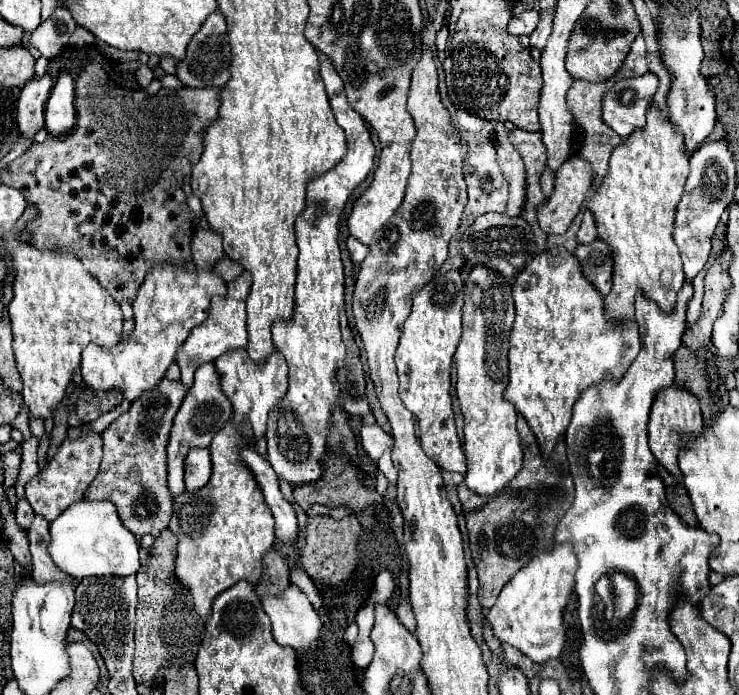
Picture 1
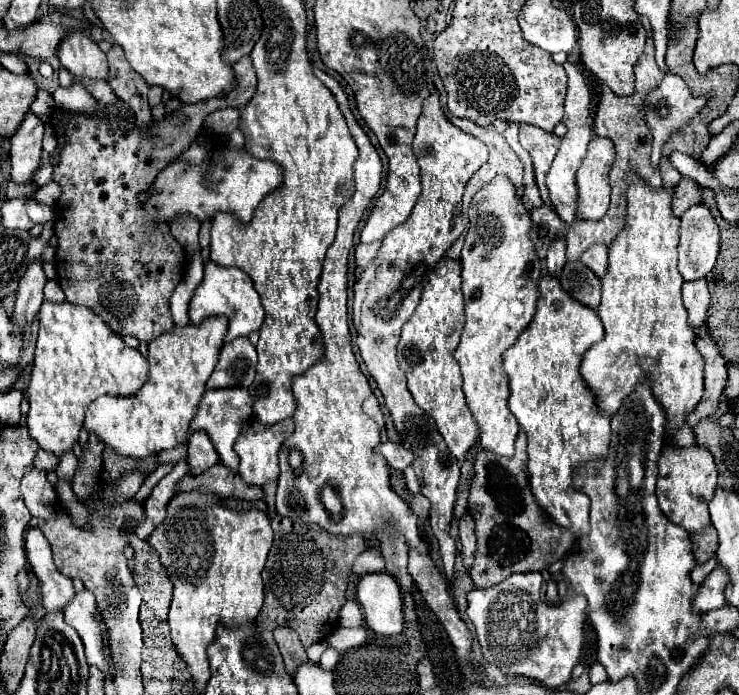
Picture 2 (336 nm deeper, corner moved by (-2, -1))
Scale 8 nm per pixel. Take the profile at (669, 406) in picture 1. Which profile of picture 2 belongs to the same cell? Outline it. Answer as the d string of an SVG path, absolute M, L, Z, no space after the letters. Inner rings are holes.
M698 444L688 448L666 446L658 462L658 484L656 484L656 496L662 512L684 530L700 532L710 524L708 502L714 496L716 476L718 474L716 474L714 458L704 446Z

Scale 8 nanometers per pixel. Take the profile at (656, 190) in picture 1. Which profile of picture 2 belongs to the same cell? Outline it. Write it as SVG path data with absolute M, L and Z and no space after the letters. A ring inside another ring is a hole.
M632 168L628 172L626 198L628 198L626 224L614 238L614 242L608 246L608 270L606 276L602 278L602 302L596 310L604 324L604 340L594 344L584 354L580 374L590 386L590 390L594 390L598 406L602 406L602 412L606 414L614 414L620 408L622 400L634 390L634 386L640 380L650 378L652 392L668 414L666 428L674 428L700 402L704 392L704 364L706 364L704 356L698 352L694 344L696 334L688 324L688 312L682 304L680 294L684 278L676 268L680 218L672 214L674 188L652 188Z

